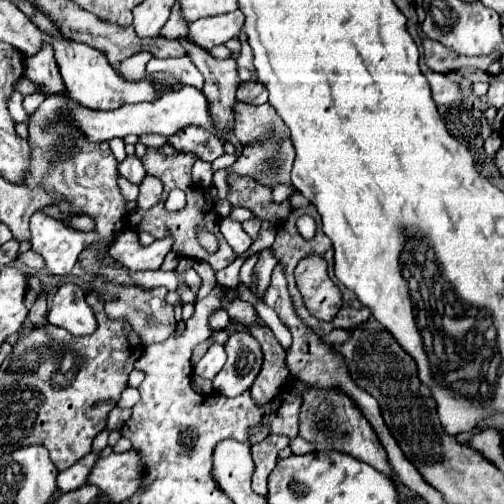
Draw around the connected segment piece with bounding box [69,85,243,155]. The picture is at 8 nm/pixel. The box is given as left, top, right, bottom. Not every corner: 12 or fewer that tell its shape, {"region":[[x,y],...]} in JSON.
{"region":[[181,85],[153,103],[93,111],[73,103],[69,117],[89,141],[195,125],[243,149],[217,127],[205,95]]}

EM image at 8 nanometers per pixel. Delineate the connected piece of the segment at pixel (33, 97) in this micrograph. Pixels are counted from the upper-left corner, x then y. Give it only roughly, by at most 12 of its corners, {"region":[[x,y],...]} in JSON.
{"region":[[43,94],[24,97],[23,107],[31,115],[44,100]]}

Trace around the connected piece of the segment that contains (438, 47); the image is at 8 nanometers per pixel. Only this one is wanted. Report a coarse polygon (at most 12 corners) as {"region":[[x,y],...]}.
{"region":[[433,39],[423,41],[429,69],[449,73],[477,67],[487,71],[501,55],[467,57]]}

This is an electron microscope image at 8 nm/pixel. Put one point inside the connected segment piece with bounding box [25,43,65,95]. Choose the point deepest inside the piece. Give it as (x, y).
(41, 68)

